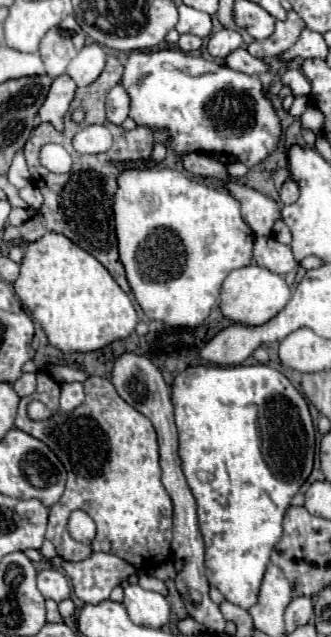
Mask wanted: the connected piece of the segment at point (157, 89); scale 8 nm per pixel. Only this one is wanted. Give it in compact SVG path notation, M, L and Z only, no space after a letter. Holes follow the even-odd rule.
M162 49L156 53L150 51L132 51L130 59L124 67L122 85L130 95L130 117L138 125L146 125L152 129L168 129L172 137L174 153L192 153L200 151L220 161L242 161L248 167L254 167L262 159L266 159L280 139L280 121L274 113L272 103L262 93L262 83L258 77L238 73L220 63L210 63L204 57L192 57L182 51ZM134 69L148 69L148 73L134 81Z

